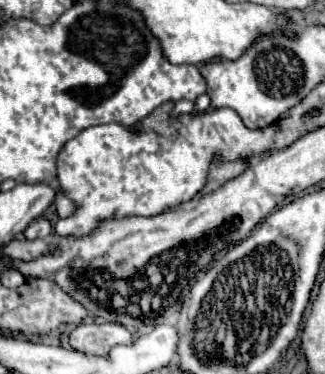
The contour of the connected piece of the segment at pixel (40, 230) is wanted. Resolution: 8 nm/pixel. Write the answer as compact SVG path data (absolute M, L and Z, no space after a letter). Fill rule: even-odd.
M38 217L38 219L34 219L34 221L28 225L28 229L24 231L24 237L26 237L26 239L44 239L44 237L48 237L50 233L52 233L50 221L44 219L44 217Z

